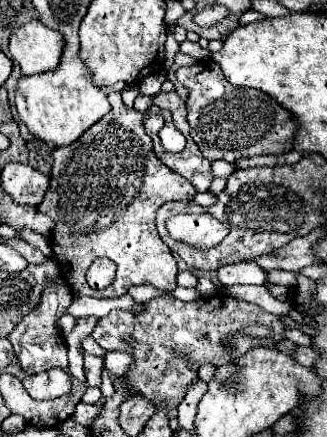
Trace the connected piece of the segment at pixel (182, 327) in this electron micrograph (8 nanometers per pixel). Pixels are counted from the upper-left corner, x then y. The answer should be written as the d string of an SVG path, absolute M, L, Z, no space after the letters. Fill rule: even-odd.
M171 295L155 297L145 303L145 311L141 315L129 315L129 311L111 311L105 319L99 319L93 339L107 351L121 349L121 339L129 337L129 351L135 357L127 371L127 383L133 391L145 397L151 403L163 401L169 409L169 417L177 415L177 405L185 397L187 385L197 379L197 371L201 365L223 365L235 361L245 355L249 349L275 343L277 339L285 339L285 325L279 317L263 311L261 307L229 297L229 295L213 295L201 297L191 303L183 303ZM249 325L265 325L273 331L271 337L249 337L249 335L233 335ZM229 339L229 351L225 351L223 341Z

